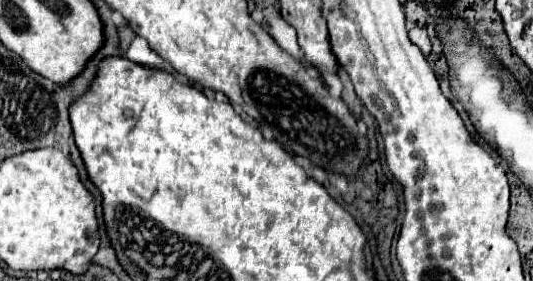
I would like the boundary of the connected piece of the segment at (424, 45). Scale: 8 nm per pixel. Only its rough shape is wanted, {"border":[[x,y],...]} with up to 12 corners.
{"border":[[413,27],[409,39],[423,51],[425,57],[431,53],[425,29]]}

